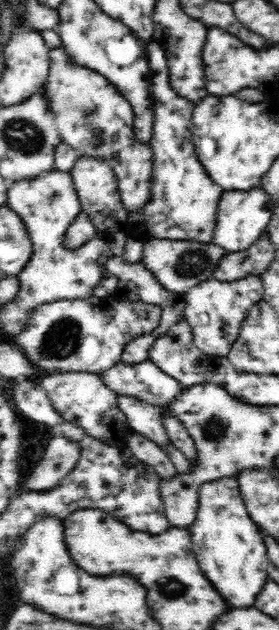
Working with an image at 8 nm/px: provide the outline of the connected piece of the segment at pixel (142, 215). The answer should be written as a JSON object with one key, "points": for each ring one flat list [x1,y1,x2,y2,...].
{"points":[[147,42,146,55,149,72,151,72,149,96,151,96,151,110,153,110,153,131,148,145,150,154,153,154,153,159,151,159,151,195,149,195,149,201,143,205,143,209,128,212,127,223,133,225,133,228,131,230,122,229,122,233,126,238,142,242,149,238,157,238,209,243,213,237,217,203,219,203,219,197,224,189,219,189,219,185,215,185,209,179,209,175,205,173,206,169,194,150,190,125,193,109,196,106,195,102,185,100,171,87,167,58,158,43]]}

